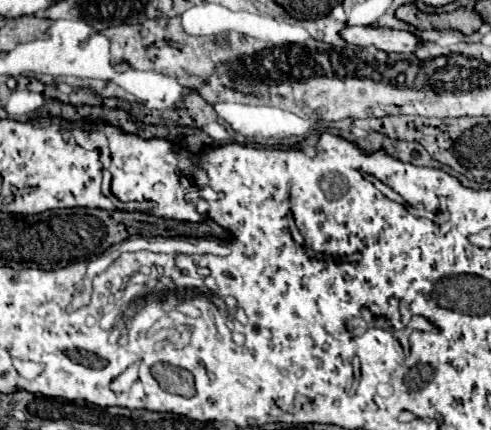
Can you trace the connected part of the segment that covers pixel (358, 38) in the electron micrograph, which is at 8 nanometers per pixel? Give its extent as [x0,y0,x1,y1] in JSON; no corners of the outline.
[341,26,421,54]

